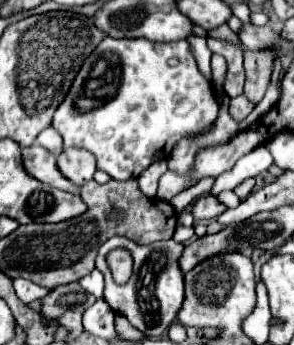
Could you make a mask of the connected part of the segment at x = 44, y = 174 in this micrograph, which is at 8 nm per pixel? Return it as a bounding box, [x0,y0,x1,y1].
[23,144,81,194]

